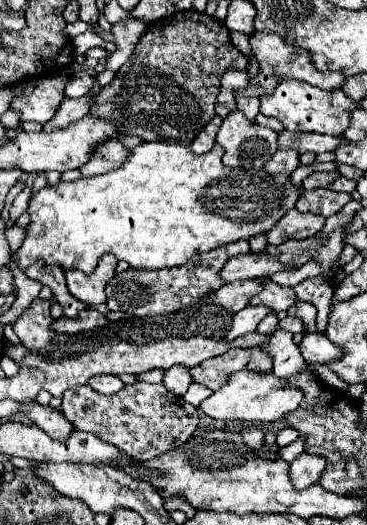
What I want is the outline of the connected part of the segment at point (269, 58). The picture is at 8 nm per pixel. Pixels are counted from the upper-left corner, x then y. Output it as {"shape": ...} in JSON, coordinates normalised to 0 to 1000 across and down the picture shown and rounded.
{"shape":[[[689,63],[684,74],[684,93],[711,124],[711,139],[706,147],[678,158],[668,170],[651,170],[646,177],[651,181],[695,181],[695,185],[711,185],[711,177],[738,177],[744,173],[744,162],[755,162],[749,154],[749,139],[771,143],[771,147],[798,147],[798,150],[815,150],[815,154],[831,154],[842,162],[858,162],[858,166],[875,166],[875,170],[924,170],[940,154],[940,143],[935,139],[869,139],[864,131],[853,131],[853,120],[842,112],[842,101],[831,101],[831,93],[793,93],[793,86],[777,86],[777,78],[766,78],[766,70],[755,67],[733,67],[733,63]]]}

